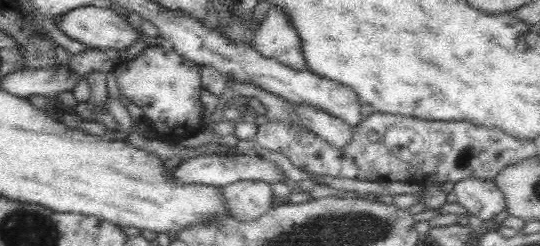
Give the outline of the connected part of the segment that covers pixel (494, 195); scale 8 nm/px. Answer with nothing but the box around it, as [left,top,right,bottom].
[454,178,505,221]

